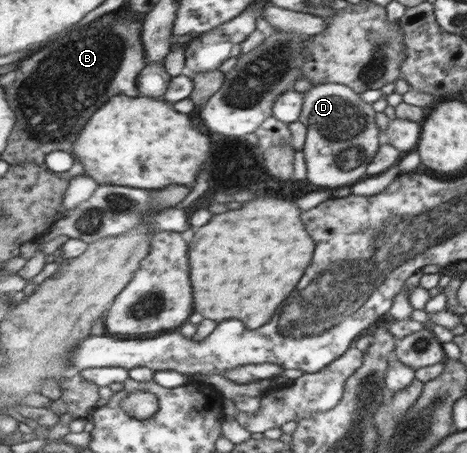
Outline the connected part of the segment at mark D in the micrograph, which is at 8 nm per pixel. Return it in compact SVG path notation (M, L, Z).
M326 83L314 85L311 89L302 93L302 109L298 121L306 126L306 134L302 146L303 158L306 168L306 181L318 187L334 189L334 187L352 186L362 179L368 179L368 163L376 154L379 147L384 145L384 127L376 123L376 115L380 111L374 112L372 106L353 91L352 88L345 87L343 84Z

